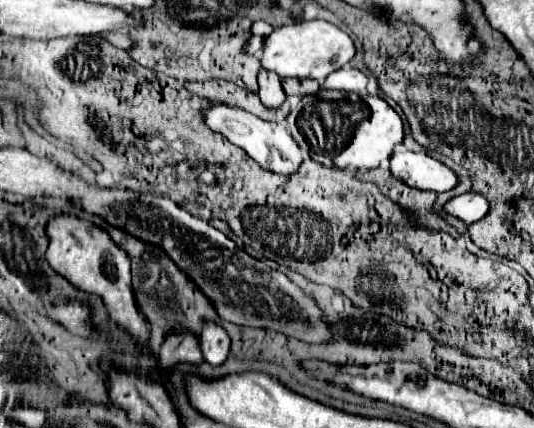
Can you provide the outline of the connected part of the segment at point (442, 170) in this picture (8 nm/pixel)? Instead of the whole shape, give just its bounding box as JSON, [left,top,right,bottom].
[390,144,460,194]

